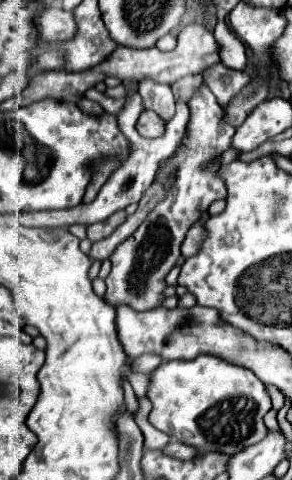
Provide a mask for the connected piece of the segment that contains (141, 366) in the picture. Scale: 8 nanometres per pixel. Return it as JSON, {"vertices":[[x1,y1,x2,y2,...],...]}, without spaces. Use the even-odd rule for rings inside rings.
{"vertices":[[144,354,142,358,136,358,130,368,140,374,150,374,150,370,156,370,160,364,162,364,162,358,154,356,154,354]]}

